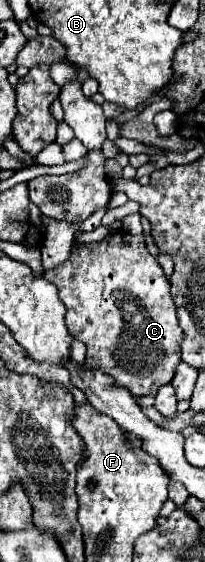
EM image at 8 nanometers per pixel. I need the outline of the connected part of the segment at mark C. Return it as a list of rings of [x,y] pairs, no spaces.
[[[116,231],[110,239],[100,243],[74,243],[70,257],[44,273],[44,279],[58,287],[58,295],[66,305],[66,327],[86,345],[86,369],[104,371],[114,379],[114,385],[126,387],[134,397],[156,395],[162,385],[168,385],[180,365],[182,331],[178,327],[178,313],[170,293],[170,281],[160,263],[146,249],[142,235]]]

